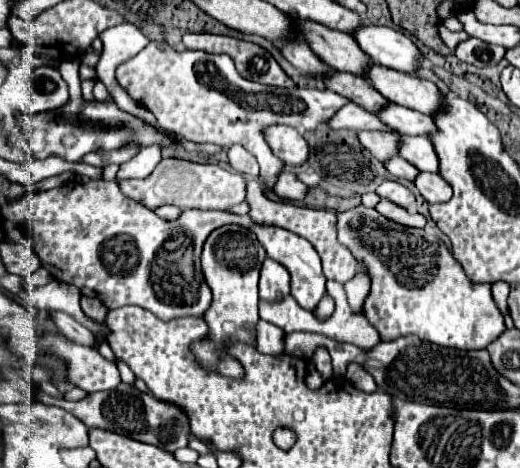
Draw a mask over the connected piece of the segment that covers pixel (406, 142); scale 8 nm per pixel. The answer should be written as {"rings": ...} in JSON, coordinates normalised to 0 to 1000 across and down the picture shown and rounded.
{"rings":[[[769,291],[765,333],[796,350],[804,363],[842,368],[842,338],[819,291]]]}

